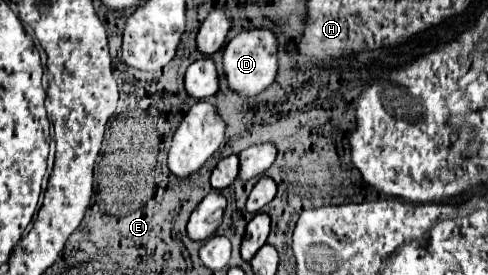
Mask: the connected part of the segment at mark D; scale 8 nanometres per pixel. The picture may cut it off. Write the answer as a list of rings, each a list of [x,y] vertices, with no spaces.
[[[252,29],[238,33],[226,47],[224,47],[224,75],[228,87],[244,97],[254,97],[262,93],[276,77],[278,69],[276,57],[276,37],[268,29]]]

